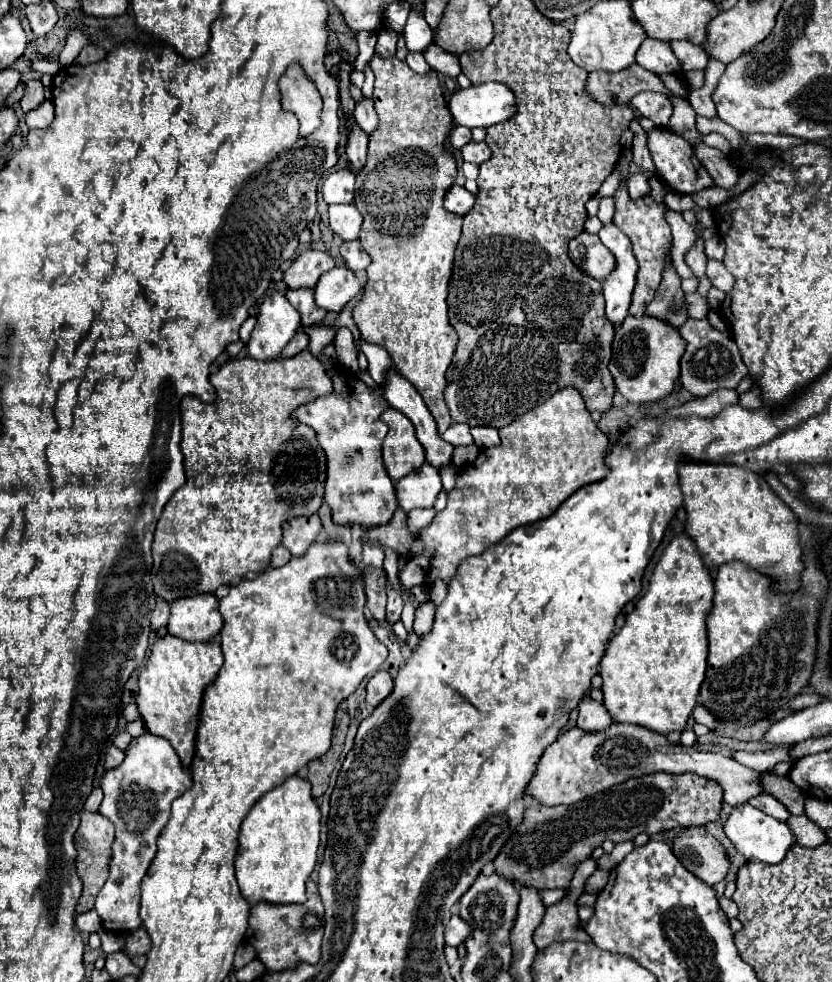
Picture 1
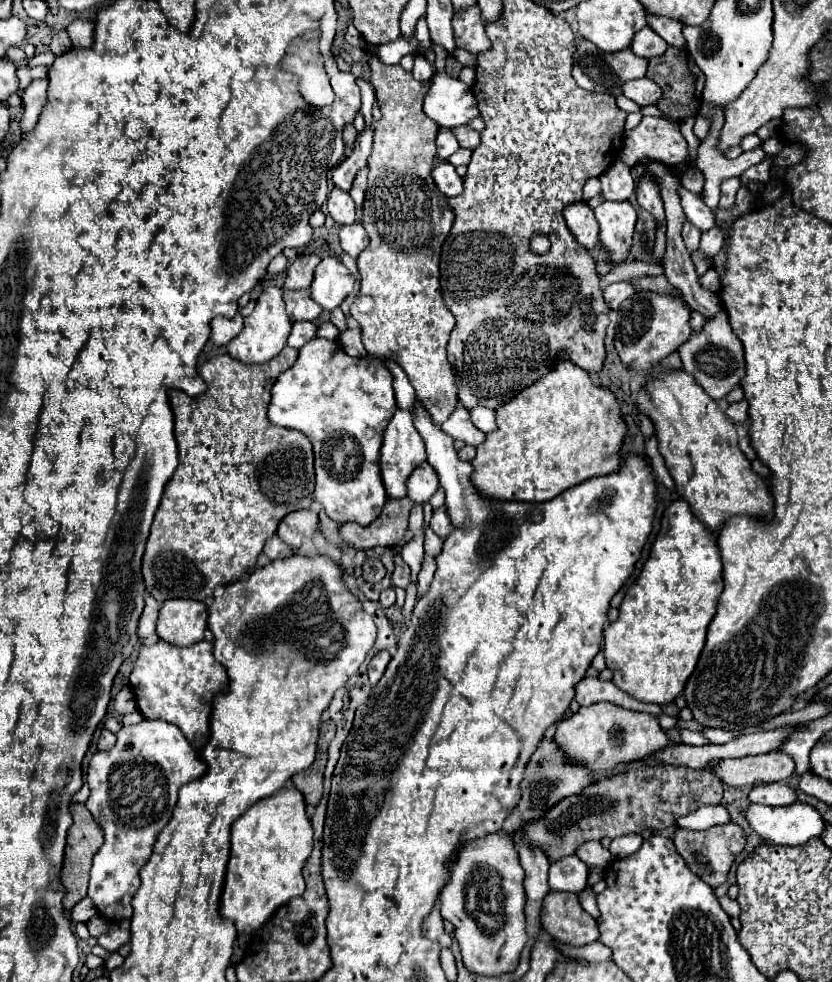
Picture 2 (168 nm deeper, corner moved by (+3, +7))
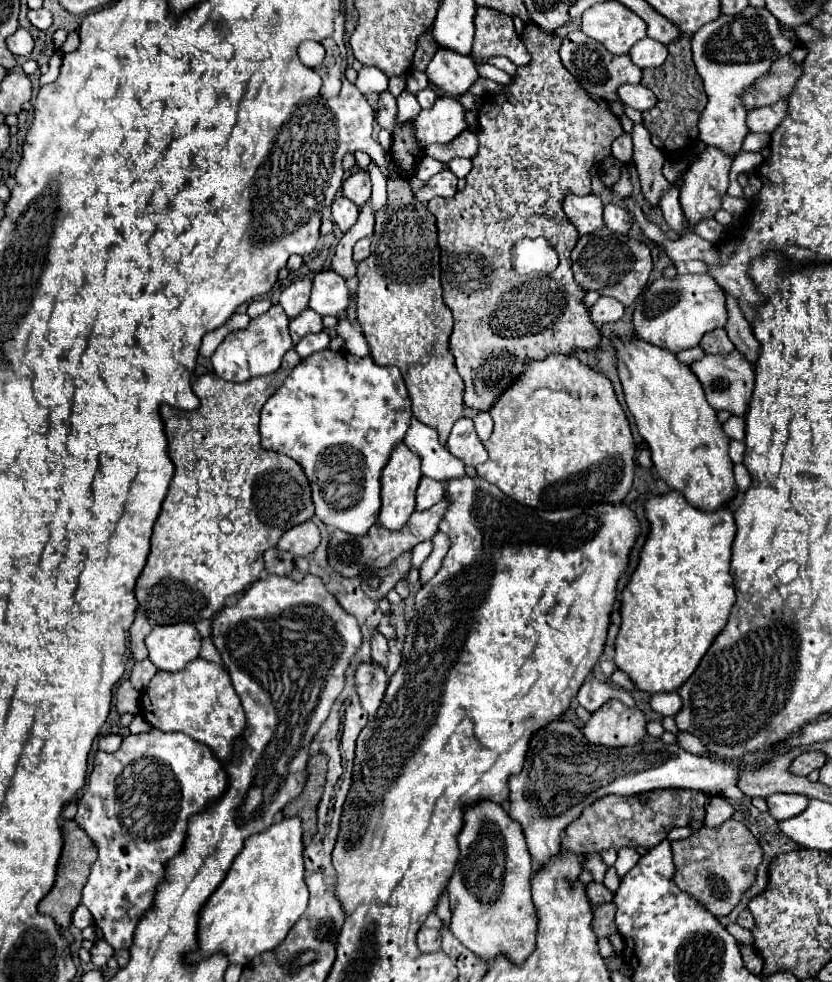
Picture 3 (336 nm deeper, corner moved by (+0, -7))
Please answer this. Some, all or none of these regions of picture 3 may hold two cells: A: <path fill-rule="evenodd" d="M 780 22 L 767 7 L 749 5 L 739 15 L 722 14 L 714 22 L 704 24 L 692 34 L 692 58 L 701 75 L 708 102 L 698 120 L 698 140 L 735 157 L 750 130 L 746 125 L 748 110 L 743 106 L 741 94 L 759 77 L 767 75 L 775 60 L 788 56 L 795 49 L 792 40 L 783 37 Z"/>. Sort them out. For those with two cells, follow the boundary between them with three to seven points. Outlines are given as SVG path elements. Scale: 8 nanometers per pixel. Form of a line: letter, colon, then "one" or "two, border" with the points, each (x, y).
A: one

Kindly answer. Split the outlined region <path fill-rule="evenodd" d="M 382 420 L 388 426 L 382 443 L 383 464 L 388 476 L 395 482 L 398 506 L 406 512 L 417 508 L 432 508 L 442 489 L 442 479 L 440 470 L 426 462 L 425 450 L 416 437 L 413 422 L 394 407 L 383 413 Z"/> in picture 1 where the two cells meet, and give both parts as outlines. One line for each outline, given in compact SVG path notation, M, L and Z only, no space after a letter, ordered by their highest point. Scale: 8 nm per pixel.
M394 407L383 413L388 432L382 443L384 469L395 483L426 463L425 450L418 441L413 422Z
M429 462L408 473L394 484L398 506L410 512L417 508L432 508L442 489L440 470Z

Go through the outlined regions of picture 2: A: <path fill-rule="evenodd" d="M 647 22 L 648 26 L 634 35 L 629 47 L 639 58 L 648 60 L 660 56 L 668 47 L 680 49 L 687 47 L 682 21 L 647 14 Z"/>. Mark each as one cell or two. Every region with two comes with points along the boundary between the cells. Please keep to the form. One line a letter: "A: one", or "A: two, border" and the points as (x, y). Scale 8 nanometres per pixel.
A: two, border (648, 26), (659, 35), (669, 46)

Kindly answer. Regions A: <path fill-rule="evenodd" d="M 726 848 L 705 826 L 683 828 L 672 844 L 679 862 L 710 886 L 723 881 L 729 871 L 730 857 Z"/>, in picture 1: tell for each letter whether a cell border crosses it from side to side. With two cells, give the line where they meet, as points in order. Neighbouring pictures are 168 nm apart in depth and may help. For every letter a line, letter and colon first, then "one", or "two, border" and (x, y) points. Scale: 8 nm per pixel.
A: one

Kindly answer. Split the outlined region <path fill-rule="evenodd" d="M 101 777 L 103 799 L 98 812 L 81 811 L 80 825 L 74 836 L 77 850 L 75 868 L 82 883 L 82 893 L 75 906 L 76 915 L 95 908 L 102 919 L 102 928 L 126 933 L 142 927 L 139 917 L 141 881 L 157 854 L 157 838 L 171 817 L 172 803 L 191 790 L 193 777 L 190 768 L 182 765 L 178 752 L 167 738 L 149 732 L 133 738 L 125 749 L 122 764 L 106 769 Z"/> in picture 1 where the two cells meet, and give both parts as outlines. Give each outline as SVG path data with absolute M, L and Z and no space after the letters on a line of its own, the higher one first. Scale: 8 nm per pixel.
M149 732L132 739L129 747L125 749L122 764L106 770L100 781L103 799L98 812L114 825L115 837L111 858L108 861L107 881L95 896L94 908L101 916L102 928L115 933L126 933L142 927L141 917L139 917L141 881L157 854L157 838L171 817L172 803L187 790L191 790L193 777L190 768L182 765L181 758L171 742L167 738Z
M81 811L80 825L74 836L74 845L77 850L75 868L82 883L82 893L75 906L76 915L94 909L95 896L99 893L108 877L108 861L111 858L115 827L107 817L99 812Z

